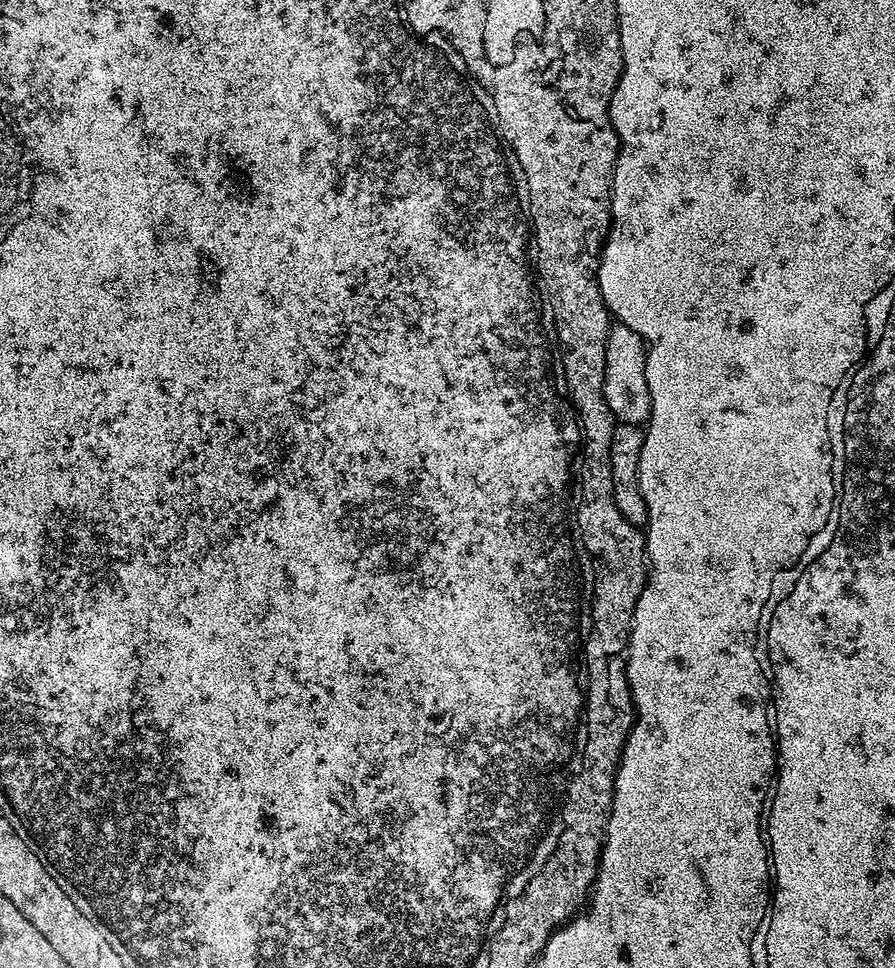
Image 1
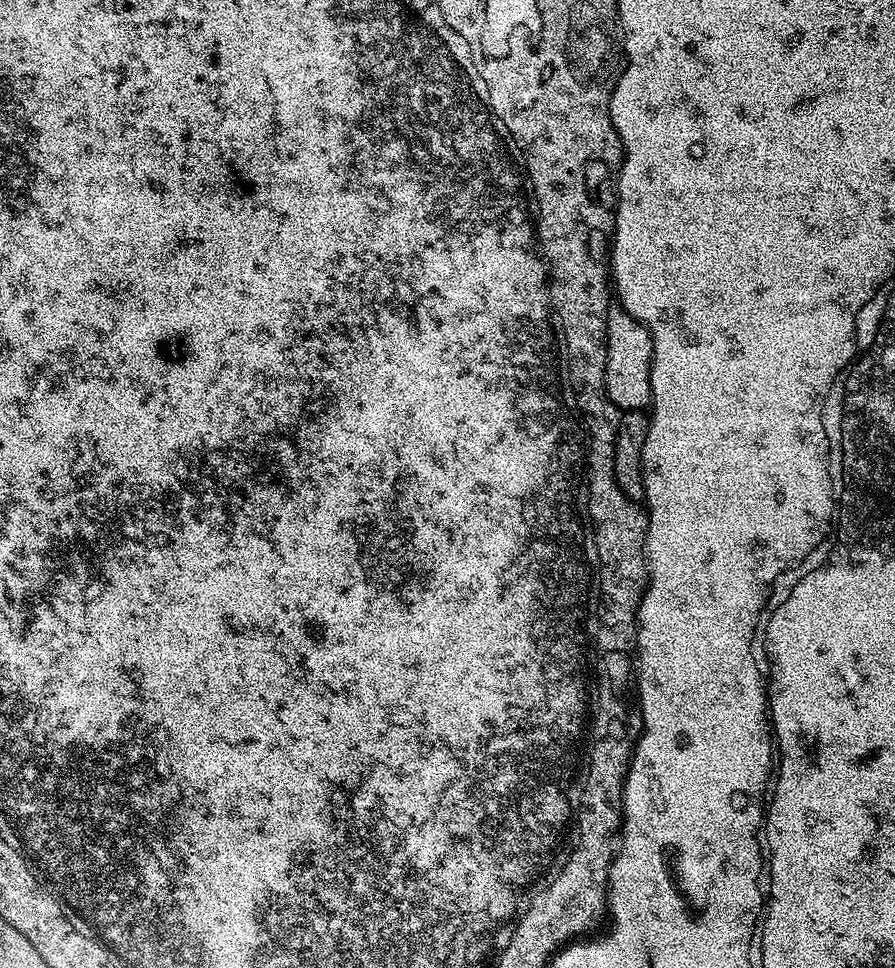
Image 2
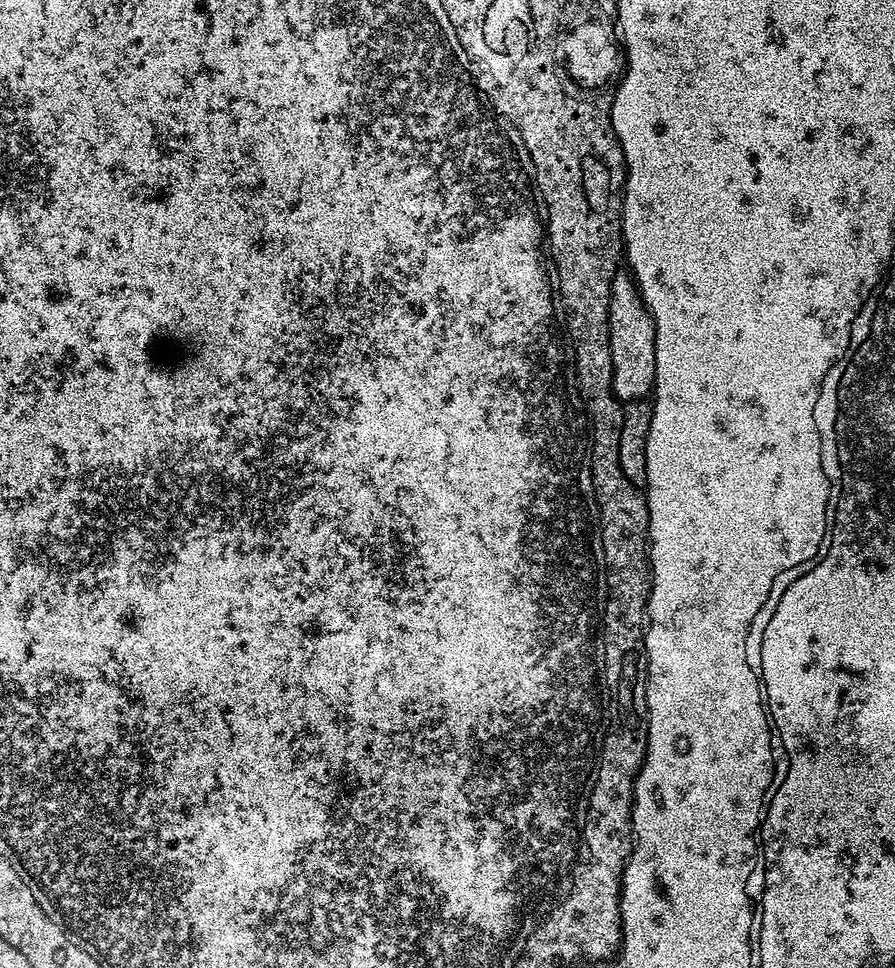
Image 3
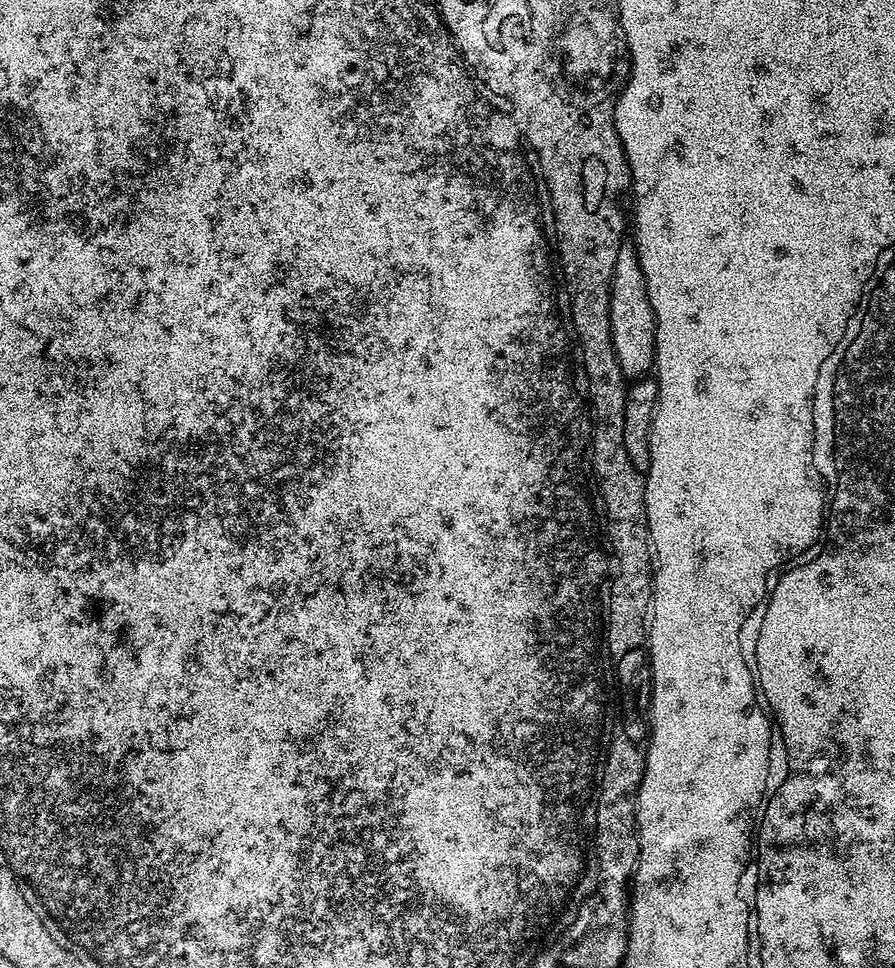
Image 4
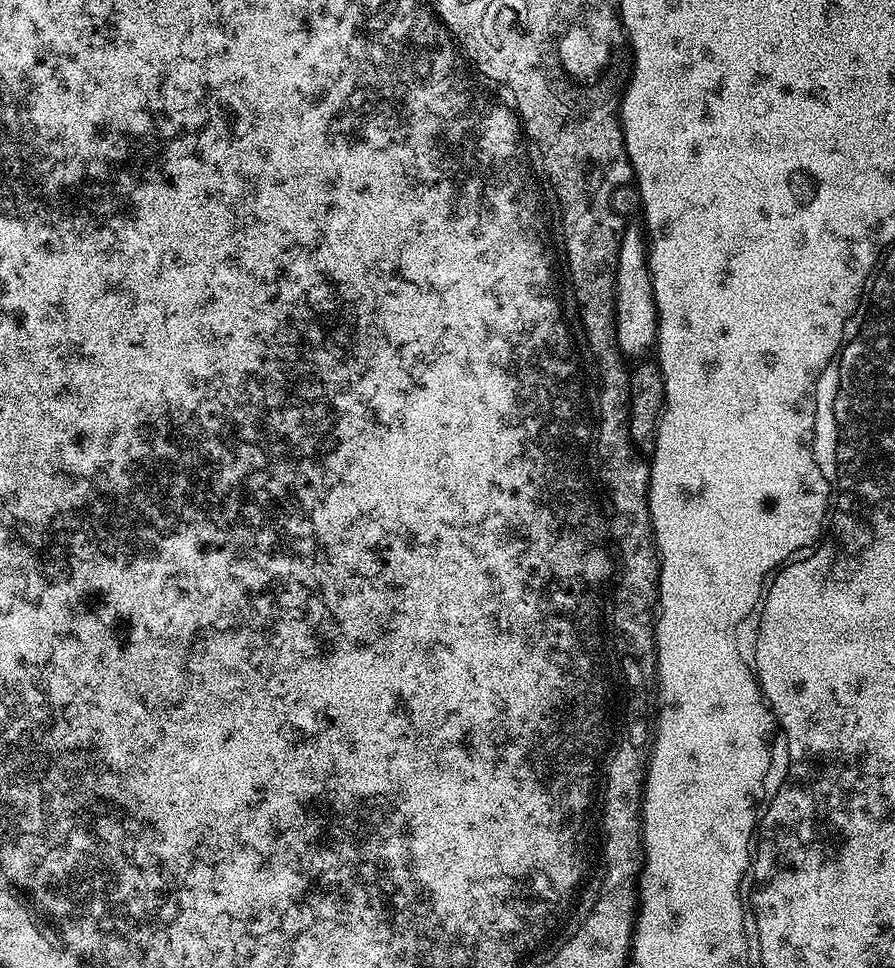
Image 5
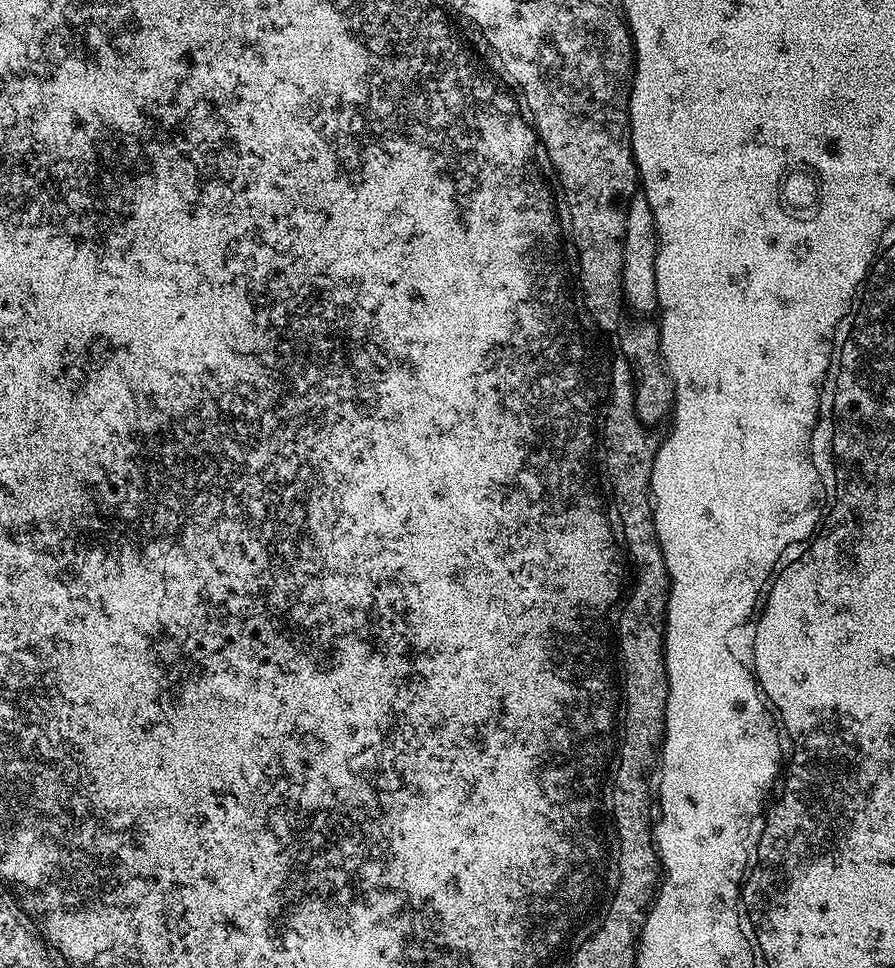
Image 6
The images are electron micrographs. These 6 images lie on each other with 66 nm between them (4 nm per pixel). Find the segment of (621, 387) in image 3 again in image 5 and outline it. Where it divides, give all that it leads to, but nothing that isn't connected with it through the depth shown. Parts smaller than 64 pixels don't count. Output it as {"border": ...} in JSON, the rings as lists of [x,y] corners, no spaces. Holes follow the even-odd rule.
{"border":[[[629,223],[625,227],[616,271],[616,341],[620,351],[628,358],[640,355],[646,348],[651,349],[658,339],[656,299],[648,269],[650,248],[646,243],[645,229],[636,224]]]}

